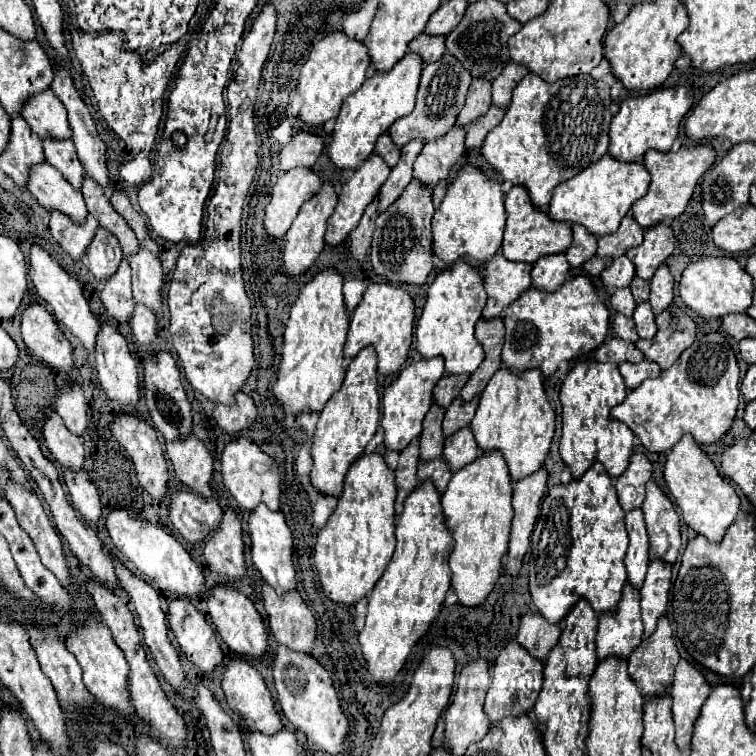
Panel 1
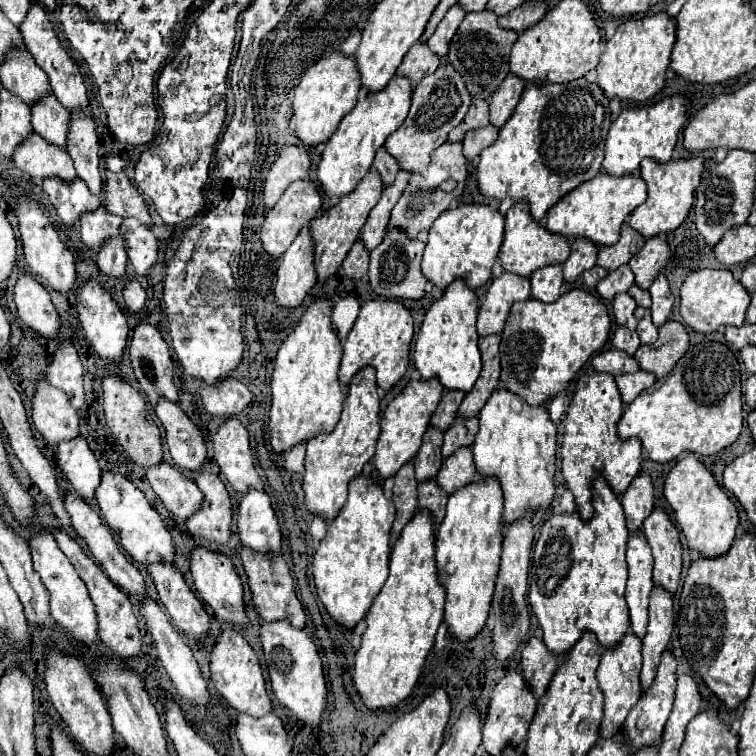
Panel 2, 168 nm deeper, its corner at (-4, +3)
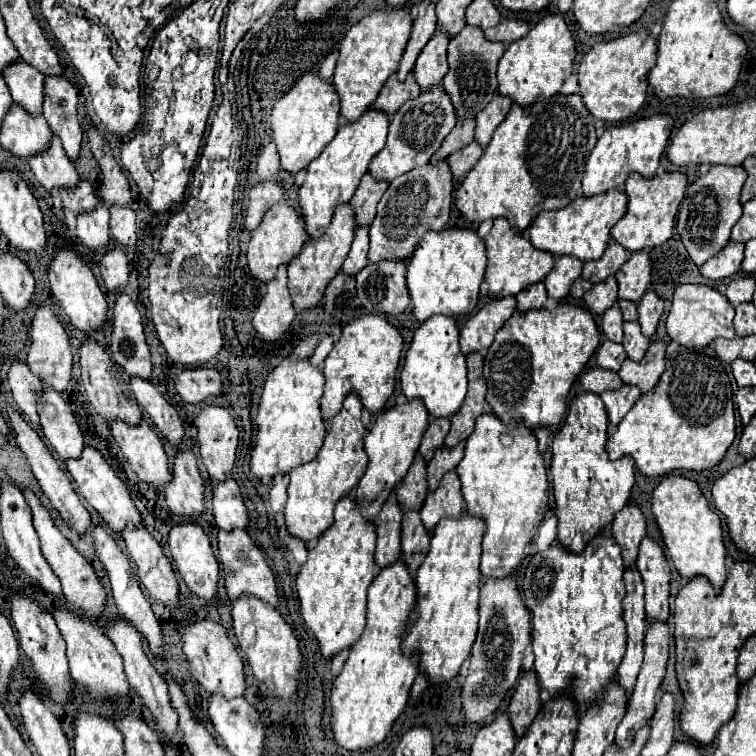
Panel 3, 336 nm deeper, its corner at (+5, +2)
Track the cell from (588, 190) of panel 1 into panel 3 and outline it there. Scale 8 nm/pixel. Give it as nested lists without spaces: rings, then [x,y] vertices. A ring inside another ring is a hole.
[[[607,190],[601,196],[579,196],[569,206],[555,210],[555,212],[543,212],[535,218],[535,222],[529,226],[529,240],[539,246],[539,250],[549,250],[551,254],[571,254],[579,260],[597,260],[603,256],[609,234],[613,224],[623,218],[627,210],[627,194],[623,190]]]

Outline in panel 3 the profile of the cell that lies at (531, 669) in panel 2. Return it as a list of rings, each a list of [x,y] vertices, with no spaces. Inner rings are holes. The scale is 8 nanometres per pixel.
[[[525,670],[517,680],[509,702],[509,718],[517,738],[523,736],[523,732],[533,722],[539,708],[541,708],[541,686],[537,674],[535,670]]]

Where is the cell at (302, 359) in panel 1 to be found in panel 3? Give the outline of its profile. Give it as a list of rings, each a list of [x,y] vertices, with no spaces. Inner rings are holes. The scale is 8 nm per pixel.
[[[285,356],[267,376],[259,402],[255,448],[251,452],[251,472],[255,476],[273,478],[279,472],[291,472],[295,466],[315,458],[325,438],[325,422],[319,404],[323,386],[325,376],[309,358]]]

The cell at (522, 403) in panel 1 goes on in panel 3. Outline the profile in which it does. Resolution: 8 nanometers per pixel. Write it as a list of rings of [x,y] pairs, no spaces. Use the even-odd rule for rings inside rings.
[[[495,412],[481,414],[475,422],[475,430],[467,438],[465,456],[455,470],[461,478],[467,512],[483,516],[487,522],[481,556],[483,576],[513,574],[547,510],[547,470],[533,430],[527,430],[523,422],[507,424]]]

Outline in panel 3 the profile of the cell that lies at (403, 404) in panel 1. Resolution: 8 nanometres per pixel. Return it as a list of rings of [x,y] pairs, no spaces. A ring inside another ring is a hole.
[[[419,398],[409,400],[405,404],[399,404],[399,406],[393,406],[385,412],[381,412],[381,416],[375,418],[371,430],[365,436],[365,452],[369,456],[369,464],[367,464],[367,470],[365,470],[363,478],[359,480],[361,490],[357,486],[357,492],[355,492],[357,502],[359,502],[359,506],[361,506],[367,520],[377,518],[377,514],[379,514],[383,502],[387,500],[389,492],[407,474],[427,424],[429,424],[429,412],[425,410],[423,402],[419,402]]]

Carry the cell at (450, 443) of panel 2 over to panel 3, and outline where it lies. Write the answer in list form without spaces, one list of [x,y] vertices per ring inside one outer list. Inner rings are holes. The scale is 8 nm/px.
[[[457,442],[457,446],[447,448],[447,446],[439,446],[431,458],[431,462],[427,464],[427,476],[429,476],[429,490],[435,490],[435,486],[439,486],[439,480],[443,478],[443,474],[447,470],[457,468],[459,460],[463,458],[463,448],[465,442]]]

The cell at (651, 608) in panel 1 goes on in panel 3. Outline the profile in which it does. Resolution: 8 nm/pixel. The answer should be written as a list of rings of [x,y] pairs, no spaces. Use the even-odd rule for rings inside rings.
[[[655,620],[655,622],[651,622],[647,626],[647,632],[645,632],[645,660],[643,660],[643,666],[639,670],[635,690],[633,690],[633,694],[629,698],[627,712],[625,712],[623,720],[621,720],[621,724],[617,726],[615,742],[619,742],[619,746],[629,746],[631,738],[633,738],[633,732],[639,730],[639,726],[643,726],[643,722],[647,722],[647,718],[653,716],[653,712],[655,712],[655,692],[657,692],[659,684],[663,682],[667,658],[669,658],[669,626],[665,622]]]

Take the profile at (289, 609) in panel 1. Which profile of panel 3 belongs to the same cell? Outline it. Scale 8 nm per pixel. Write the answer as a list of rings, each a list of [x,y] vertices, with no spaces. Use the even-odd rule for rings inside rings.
[[[233,530],[233,532],[219,532],[219,562],[225,572],[225,586],[231,600],[237,600],[241,596],[255,596],[261,602],[267,602],[273,608],[279,608],[279,594],[275,576],[267,564],[267,558],[263,550],[251,540],[251,536],[245,530]]]

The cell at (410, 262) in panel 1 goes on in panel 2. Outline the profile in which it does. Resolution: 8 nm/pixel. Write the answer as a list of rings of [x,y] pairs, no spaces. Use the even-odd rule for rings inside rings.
[[[390,229],[384,235],[384,241],[370,253],[370,287],[372,291],[382,297],[382,299],[422,299],[424,297],[424,287],[426,287],[426,277],[420,271],[420,261],[424,253],[424,243],[422,241],[412,241],[406,237],[406,233],[398,229]]]

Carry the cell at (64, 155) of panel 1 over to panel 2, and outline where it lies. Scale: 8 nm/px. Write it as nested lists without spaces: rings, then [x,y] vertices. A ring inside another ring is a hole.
[[[44,97],[44,101],[36,101],[32,109],[32,127],[40,133],[48,143],[66,147],[68,135],[68,111],[54,97]]]

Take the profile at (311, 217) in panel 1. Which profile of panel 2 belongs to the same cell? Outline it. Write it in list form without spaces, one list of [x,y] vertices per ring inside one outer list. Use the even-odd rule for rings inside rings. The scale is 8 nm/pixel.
[[[306,225],[280,259],[278,279],[274,285],[274,303],[278,307],[294,309],[302,305],[306,293],[316,283],[316,269],[312,257],[312,239]]]

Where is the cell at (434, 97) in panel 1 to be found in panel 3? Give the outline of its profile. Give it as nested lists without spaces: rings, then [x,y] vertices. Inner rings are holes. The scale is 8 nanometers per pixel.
[[[439,84],[431,86],[425,92],[421,92],[415,100],[405,102],[391,116],[387,144],[369,164],[371,176],[375,176],[377,180],[391,182],[397,176],[401,176],[401,174],[405,174],[405,172],[409,172],[409,170],[413,170],[417,166],[427,164],[431,154],[443,142],[443,138],[453,130],[455,122],[457,122],[457,116],[455,116],[455,108],[451,104],[451,98],[443,90],[443,86],[439,86]]]

